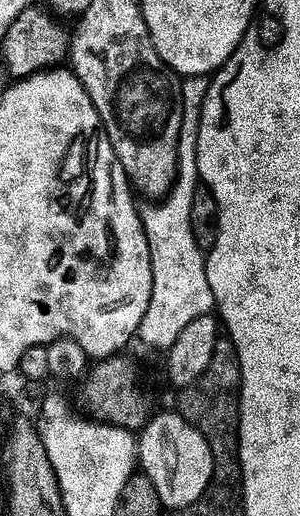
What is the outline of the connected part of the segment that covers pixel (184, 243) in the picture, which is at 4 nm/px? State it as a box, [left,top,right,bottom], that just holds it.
[138,133,216,352]

